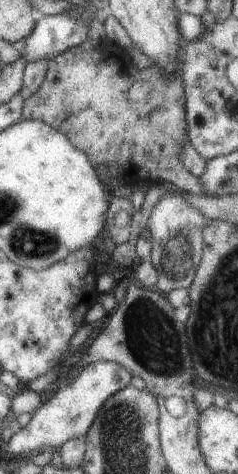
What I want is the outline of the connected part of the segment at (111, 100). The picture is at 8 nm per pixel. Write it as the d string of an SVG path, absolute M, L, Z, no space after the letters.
M90 39L48 62L46 78L35 95L24 100L22 119L36 119L62 133L78 150L88 155L93 167L106 164L120 184L170 183L191 195L207 195L197 186L180 159L184 143L189 139L186 114L186 91L182 74L165 77L155 65L139 70L127 51L119 50L110 41L94 45Z

